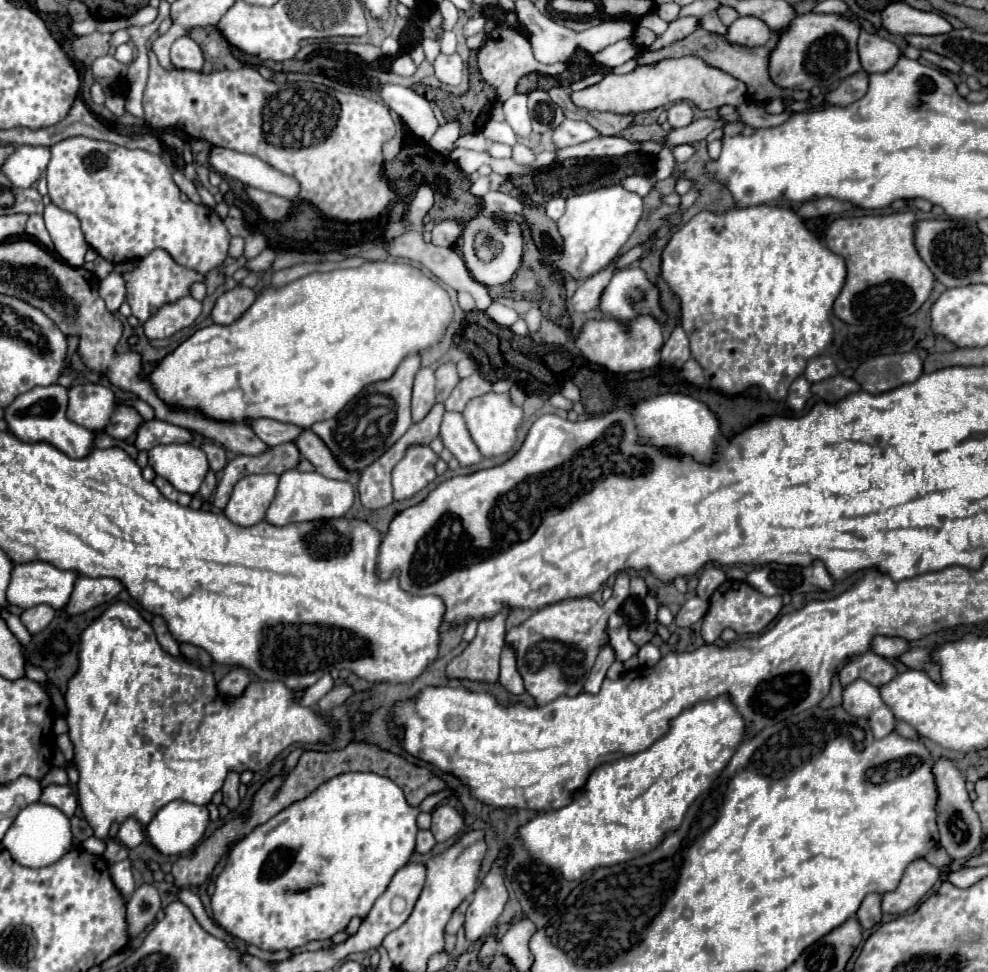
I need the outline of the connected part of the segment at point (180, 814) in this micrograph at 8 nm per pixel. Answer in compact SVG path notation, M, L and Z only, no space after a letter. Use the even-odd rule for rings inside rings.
M172 801L148 825L148 841L164 855L180 855L202 839L208 819L206 805Z

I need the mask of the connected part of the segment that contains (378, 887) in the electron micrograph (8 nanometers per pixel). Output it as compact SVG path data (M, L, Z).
M344 773L328 779L312 795L288 805L234 845L212 895L214 921L230 935L264 951L294 949L310 941L330 939L344 931L352 917L368 915L394 873L410 861L416 851L418 813L388 777Z

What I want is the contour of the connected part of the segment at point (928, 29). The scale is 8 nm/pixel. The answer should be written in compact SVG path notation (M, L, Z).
M892 3L882 11L884 29L896 35L944 35L952 31L952 25L934 11L918 11L908 3Z

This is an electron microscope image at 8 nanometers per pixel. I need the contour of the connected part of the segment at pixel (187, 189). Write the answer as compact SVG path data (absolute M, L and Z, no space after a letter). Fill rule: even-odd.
M176 171L176 173L174 173L174 181L176 181L176 185L180 187L180 191L188 195L190 201L200 203L200 195L198 195L198 191L196 191L196 185L194 185L184 173L178 173L178 171Z

